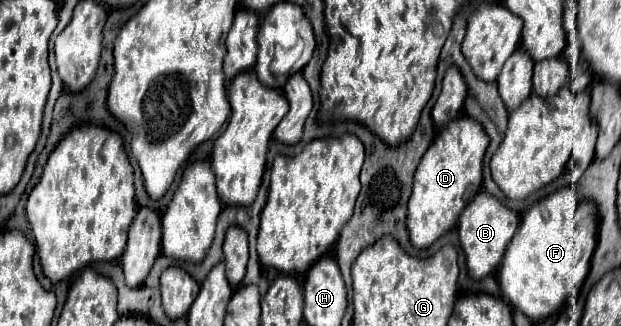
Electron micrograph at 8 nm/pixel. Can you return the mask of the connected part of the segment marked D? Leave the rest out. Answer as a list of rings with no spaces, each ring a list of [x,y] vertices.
[[[468,117],[452,121],[430,149],[424,153],[416,173],[414,173],[414,189],[408,201],[406,227],[410,233],[410,241],[418,249],[430,247],[440,235],[450,231],[462,209],[474,199],[482,185],[482,159],[488,147],[488,137],[482,131],[480,123],[474,123]]]

